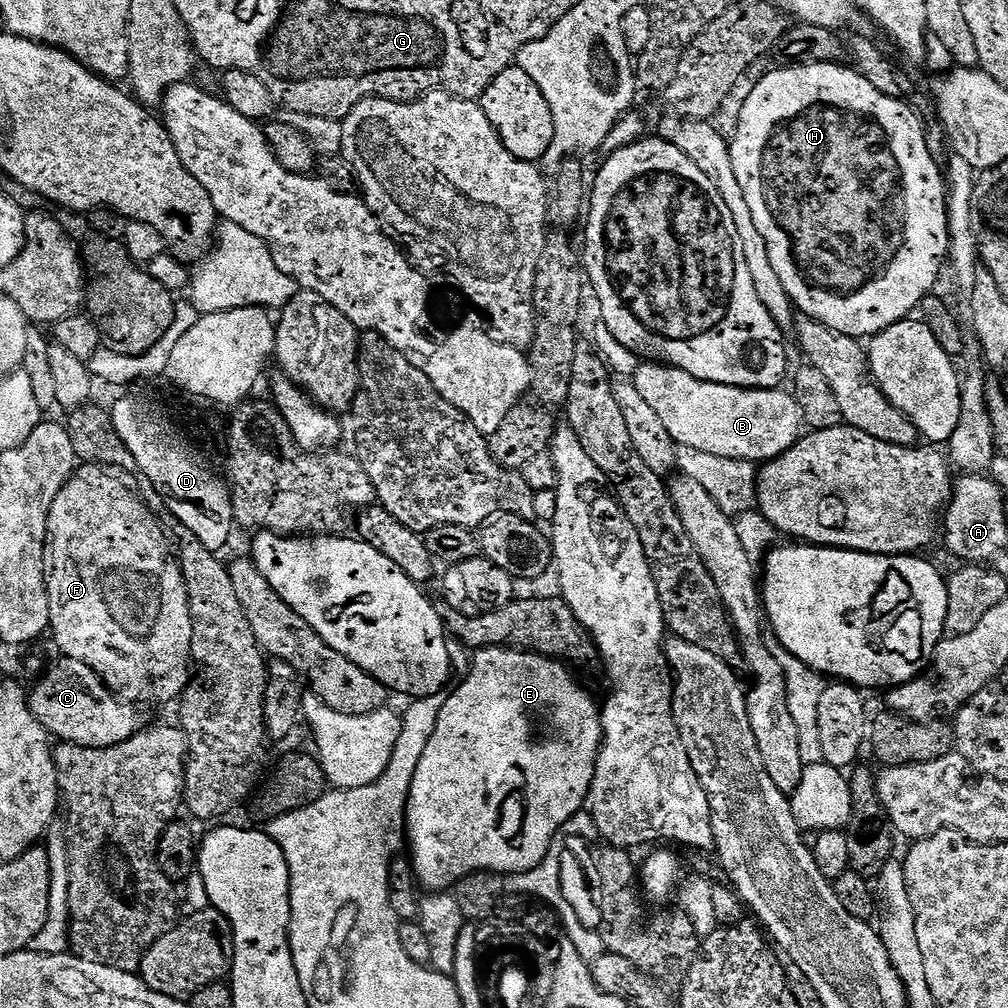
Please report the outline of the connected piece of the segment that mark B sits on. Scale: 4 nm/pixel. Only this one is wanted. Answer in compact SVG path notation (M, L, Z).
M663 362L641 363L634 383L638 394L657 411L658 419L670 430L670 438L677 445L694 446L721 458L751 462L776 460L796 445L805 427L802 410L788 390L735 388L706 382Z

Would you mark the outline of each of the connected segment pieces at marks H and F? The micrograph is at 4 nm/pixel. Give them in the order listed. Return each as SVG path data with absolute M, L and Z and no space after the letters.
M798 64L776 68L768 72L748 92L744 105L740 108L740 117L736 120L736 133L730 136L734 174L746 194L746 202L754 217L754 224L766 238L766 248L770 262L778 273L786 294L790 294L792 303L799 313L811 320L830 326L835 332L857 338L871 338L885 332L899 320L911 317L916 307L933 291L936 279L940 276L940 267L945 267L948 254L948 194L946 176L941 165L930 154L926 146L924 124L915 110L903 99L882 94L874 90L866 78L848 66L839 64Z
M81 463L76 471L72 473L72 477L66 482L66 486L62 486L62 490L58 494L58 498L54 498L54 506L50 506L50 518L48 519L48 540L44 544L44 573L46 574L46 590L50 598L50 636L56 639L56 644L61 649L59 650L63 655L74 658L78 662L86 662L86 666L90 666L90 670L94 670L96 675L104 681L104 684L111 690L112 695L119 696L121 700L127 700L130 704L137 706L145 706L144 704L168 704L171 702L179 701L183 696L185 688L190 683L188 677L188 667L193 667L194 661L192 659L192 615L190 614L190 602L188 601L188 591L186 590L186 582L182 578L182 570L180 564L176 560L175 551L169 541L168 536L164 533L163 526L155 514L148 509L143 500L131 487L128 488L119 480L119 475L113 474L109 469L98 464Z

